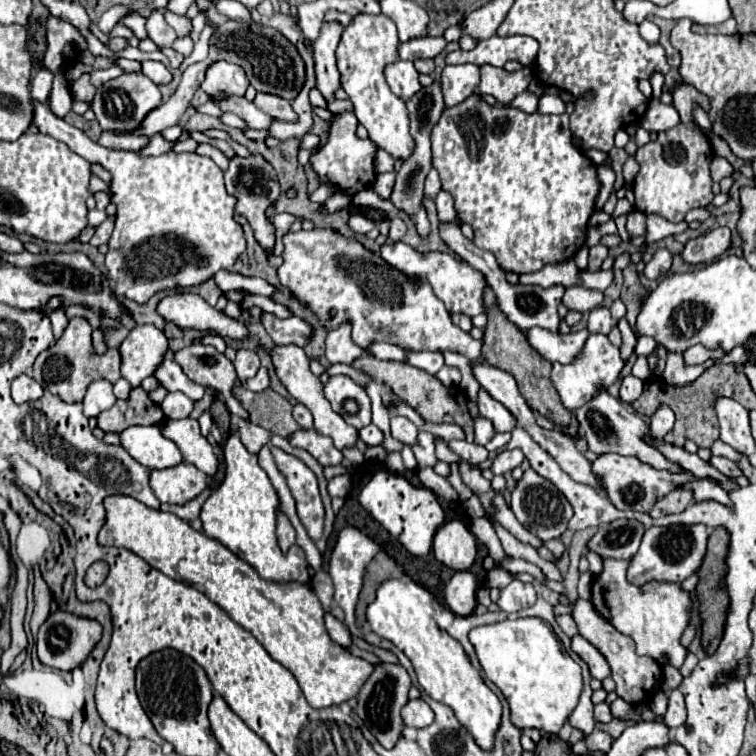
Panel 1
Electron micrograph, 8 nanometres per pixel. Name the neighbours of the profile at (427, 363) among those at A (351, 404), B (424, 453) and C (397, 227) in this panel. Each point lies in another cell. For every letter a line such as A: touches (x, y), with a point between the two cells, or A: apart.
A: apart
B: apart
C: apart

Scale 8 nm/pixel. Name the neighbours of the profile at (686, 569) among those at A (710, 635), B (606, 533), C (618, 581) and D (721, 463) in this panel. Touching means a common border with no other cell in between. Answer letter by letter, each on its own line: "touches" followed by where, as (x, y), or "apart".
A: touches (706, 551)
B: touches (639, 545)
C: touches (646, 582)
D: apart

